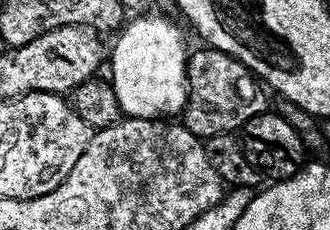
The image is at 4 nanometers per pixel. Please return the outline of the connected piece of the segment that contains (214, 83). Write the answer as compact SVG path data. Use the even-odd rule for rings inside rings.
M214 48L202 49L192 49L187 56L187 105L181 115L182 125L200 140L242 131L253 115L268 109L264 87L244 62Z

